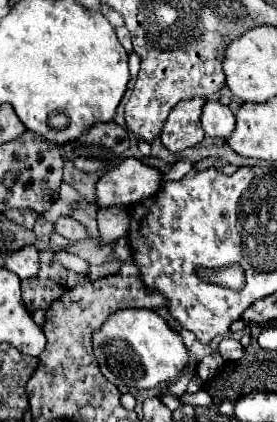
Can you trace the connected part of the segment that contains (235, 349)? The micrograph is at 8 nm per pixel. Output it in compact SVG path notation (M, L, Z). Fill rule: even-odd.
M223 338L219 344L219 354L223 356L223 360L239 360L243 354L243 346L239 340Z

